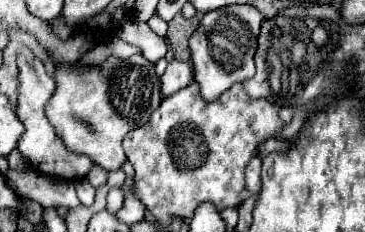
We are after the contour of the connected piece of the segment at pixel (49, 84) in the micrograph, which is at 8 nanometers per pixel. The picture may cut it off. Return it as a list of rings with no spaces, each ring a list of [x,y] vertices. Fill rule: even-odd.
[[[23,48],[17,56],[19,64],[19,102],[17,102],[17,118],[25,126],[25,132],[19,142],[19,152],[27,158],[31,166],[35,166],[39,172],[53,176],[53,178],[62,178],[70,181],[80,180],[89,174],[89,170],[95,166],[93,160],[85,154],[75,154],[65,148],[61,138],[57,136],[53,124],[49,122],[45,114],[45,106],[49,98],[55,92],[55,80],[47,74],[45,66],[31,54],[31,50]]]

